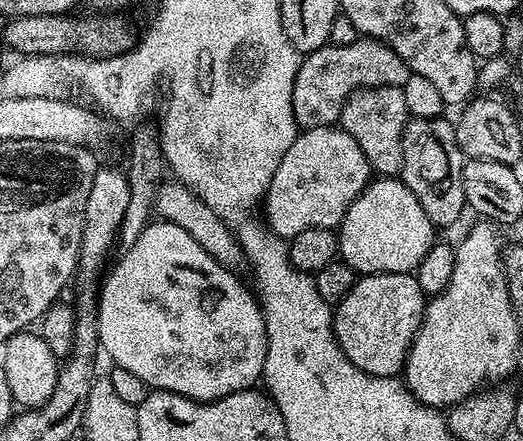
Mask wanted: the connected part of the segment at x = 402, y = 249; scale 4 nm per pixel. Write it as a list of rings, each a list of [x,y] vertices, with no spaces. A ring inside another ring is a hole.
[[[377,177],[361,190],[361,195],[351,201],[340,227],[335,231],[340,262],[346,263],[351,270],[361,275],[378,275],[379,273],[413,273],[419,261],[427,257],[427,249],[435,242],[433,222],[423,213],[423,205],[411,193],[411,189],[400,178]]]

